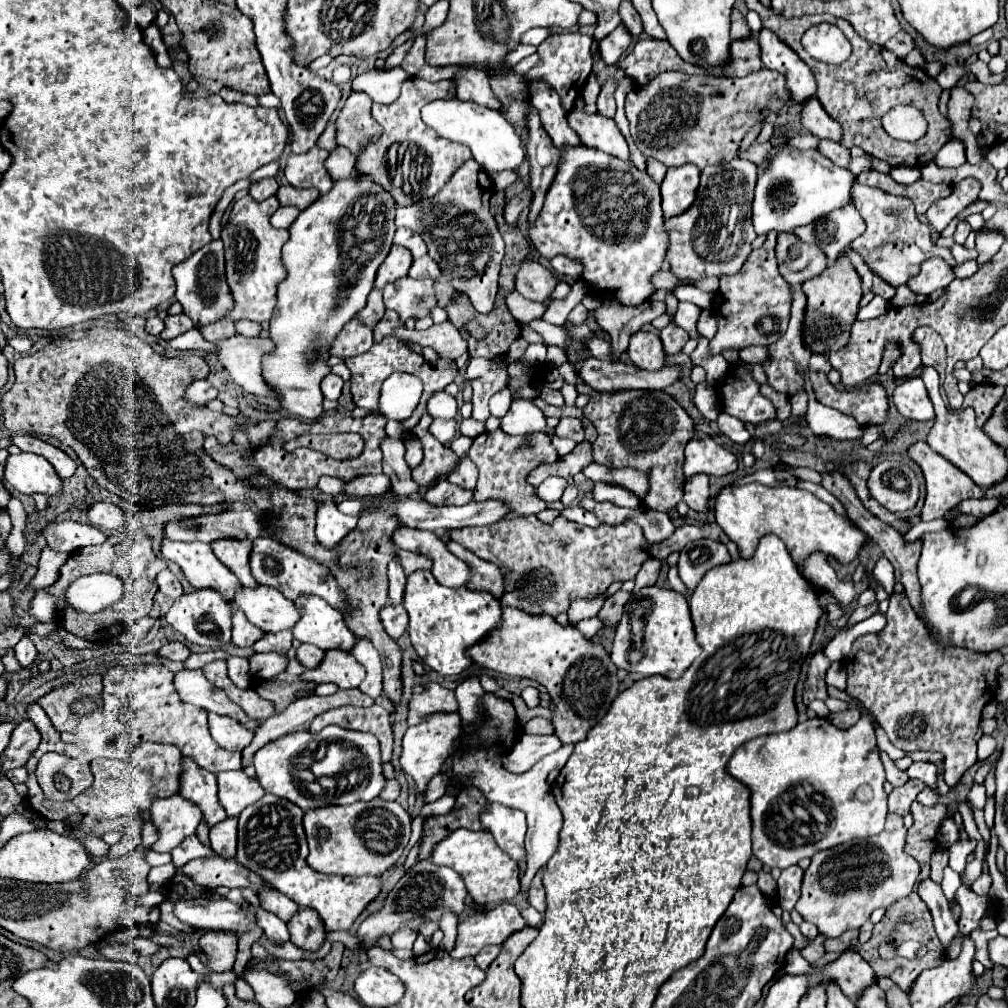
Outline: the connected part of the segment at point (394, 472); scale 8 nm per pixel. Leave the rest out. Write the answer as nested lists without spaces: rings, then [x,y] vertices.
[[[387,438],[381,444],[383,450],[383,474],[391,480],[391,492],[397,496],[423,498],[419,494],[419,486],[411,480],[411,468],[405,462],[405,446],[399,438]]]

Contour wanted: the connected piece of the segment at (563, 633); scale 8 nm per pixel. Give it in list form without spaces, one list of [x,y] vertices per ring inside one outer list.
[[[503,608],[499,630],[491,630],[483,642],[467,648],[471,660],[483,668],[531,678],[549,690],[555,706],[555,734],[563,744],[581,742],[589,728],[593,728],[609,710],[613,698],[619,694],[617,666],[609,660],[603,646],[593,646],[573,626],[561,626],[549,616],[531,616],[517,608]]]

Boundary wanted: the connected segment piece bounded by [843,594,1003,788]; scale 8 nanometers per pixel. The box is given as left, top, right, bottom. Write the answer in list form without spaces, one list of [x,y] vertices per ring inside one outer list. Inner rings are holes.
[[[891,594],[889,610],[887,610],[887,624],[877,634],[863,634],[855,640],[853,650],[843,660],[847,670],[847,694],[863,702],[863,706],[873,712],[875,720],[887,732],[889,740],[899,750],[929,750],[939,752],[945,756],[947,768],[947,784],[953,788],[959,778],[975,764],[977,760],[977,726],[981,718],[983,706],[991,700],[989,678],[993,676],[993,692],[997,690],[997,676],[999,666],[1003,664],[1003,654],[987,652],[975,654],[961,648],[947,648],[937,646],[929,640],[923,622],[919,622],[915,610],[911,608],[905,594]]]

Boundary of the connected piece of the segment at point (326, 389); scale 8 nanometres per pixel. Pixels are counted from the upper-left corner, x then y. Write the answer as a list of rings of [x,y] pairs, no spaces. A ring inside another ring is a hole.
[[[327,374],[321,382],[321,390],[327,400],[337,400],[341,394],[341,388],[343,388],[343,380],[335,374]]]

